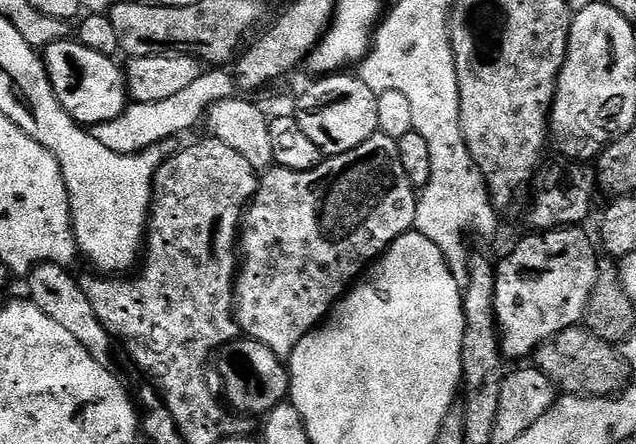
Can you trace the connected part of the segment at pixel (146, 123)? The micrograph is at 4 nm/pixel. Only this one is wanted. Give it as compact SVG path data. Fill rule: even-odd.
M226 68L207 69L191 86L183 88L176 96L168 96L168 100L156 100L152 104L131 101L126 110L120 112L120 116L116 116L107 122L101 122L100 125L93 127L92 133L95 138L100 140L100 144L104 144L104 148L112 148L120 154L140 154L152 144L163 142L165 138L176 138L185 135L185 130L192 129L201 118L203 121L204 115L215 102L223 102L225 98L235 97L236 78L231 71L230 74L228 71L229 69Z

